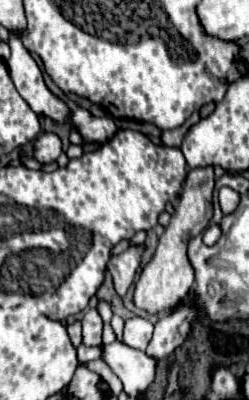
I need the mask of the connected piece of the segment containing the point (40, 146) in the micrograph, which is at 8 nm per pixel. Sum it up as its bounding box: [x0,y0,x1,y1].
[34,132,62,164]

